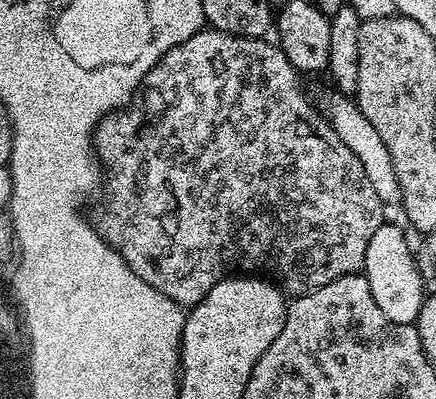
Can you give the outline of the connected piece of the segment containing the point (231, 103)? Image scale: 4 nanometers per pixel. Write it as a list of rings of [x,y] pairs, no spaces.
[[[204,29],[197,32],[193,37],[189,37],[189,41],[178,43],[169,53],[163,55],[163,59],[148,73],[145,82],[142,84],[141,90],[138,92],[137,98],[130,105],[116,110],[114,113],[108,113],[100,119],[96,124],[93,132],[94,151],[98,156],[102,170],[105,172],[105,191],[107,187],[107,200],[103,203],[103,208],[99,211],[99,216],[93,219],[93,226],[99,232],[101,238],[118,251],[123,260],[129,265],[129,269],[133,269],[133,273],[137,273],[137,277],[141,277],[141,281],[145,281],[149,285],[153,285],[153,289],[157,289],[161,293],[165,293],[165,297],[169,297],[173,302],[179,304],[184,309],[190,309],[196,303],[206,297],[209,289],[213,289],[213,285],[217,285],[223,279],[234,276],[236,273],[246,273],[252,277],[266,277],[274,281],[288,296],[294,297],[302,295],[304,291],[316,291],[321,285],[329,285],[329,281],[333,281],[337,277],[345,277],[346,275],[358,275],[364,270],[365,255],[369,241],[372,240],[379,226],[385,222],[385,206],[378,199],[376,190],[373,189],[372,182],[365,175],[361,162],[358,161],[353,151],[337,137],[337,133],[332,129],[330,122],[324,116],[319,116],[319,111],[313,104],[307,100],[307,95],[303,92],[303,87],[299,84],[301,79],[300,72],[295,70],[295,66],[285,57],[285,53],[274,42],[267,43],[266,38],[248,39],[243,35],[238,35],[229,31],[216,31],[214,29]]]

